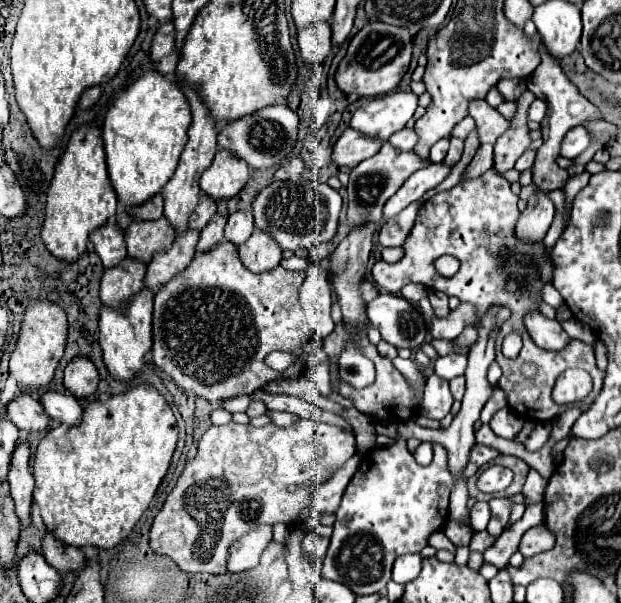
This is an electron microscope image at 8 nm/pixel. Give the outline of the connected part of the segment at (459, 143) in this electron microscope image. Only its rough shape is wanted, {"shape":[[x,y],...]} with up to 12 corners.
{"shape":[[451,138],[445,164],[453,166],[461,160],[463,140]]}

